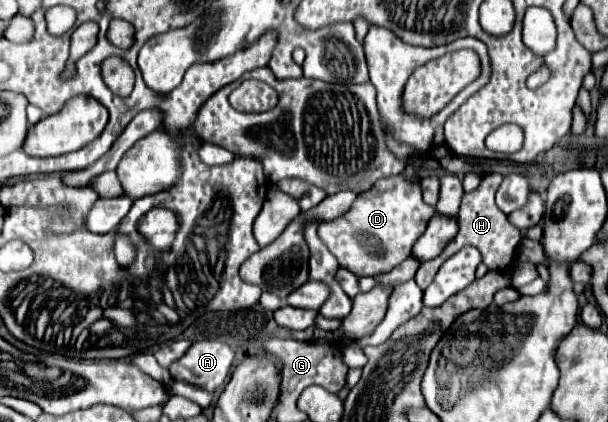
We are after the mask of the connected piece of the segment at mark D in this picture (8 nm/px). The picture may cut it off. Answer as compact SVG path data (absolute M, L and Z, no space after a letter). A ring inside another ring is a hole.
M397 174L375 182L373 190L359 194L357 202L353 202L351 210L345 216L319 224L317 234L329 248L329 252L337 258L341 268L351 270L359 278L379 276L393 270L411 254L415 242L423 236L433 214L435 208L423 202L419 180L413 180L407 174ZM375 240L379 240L377 246L373 246Z

